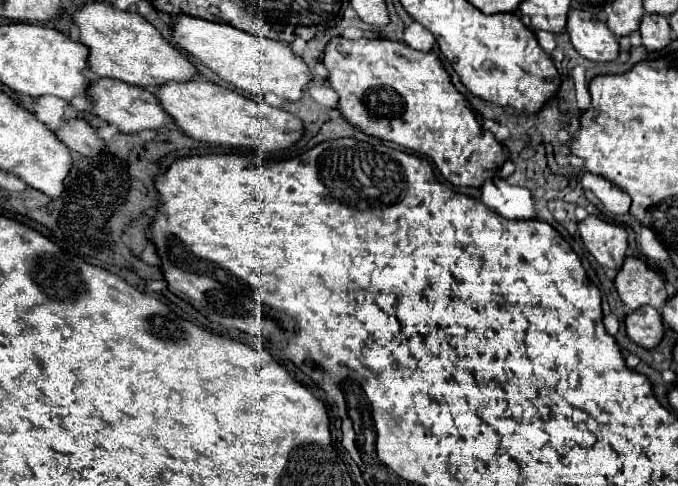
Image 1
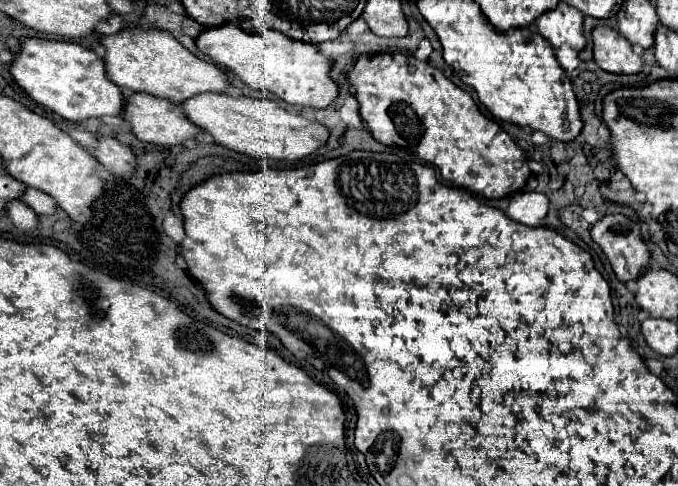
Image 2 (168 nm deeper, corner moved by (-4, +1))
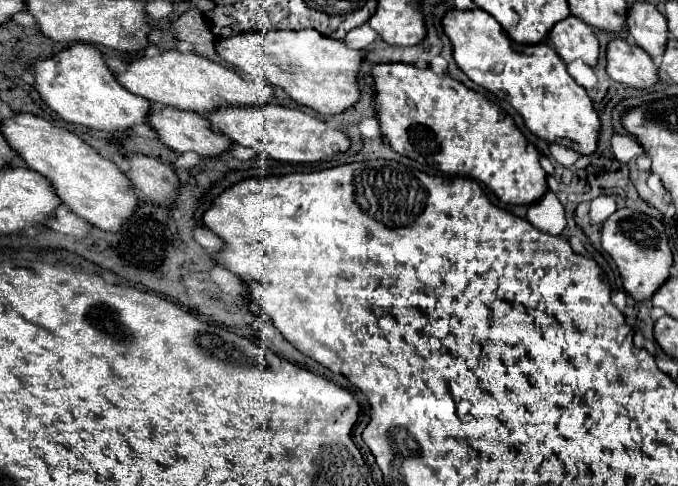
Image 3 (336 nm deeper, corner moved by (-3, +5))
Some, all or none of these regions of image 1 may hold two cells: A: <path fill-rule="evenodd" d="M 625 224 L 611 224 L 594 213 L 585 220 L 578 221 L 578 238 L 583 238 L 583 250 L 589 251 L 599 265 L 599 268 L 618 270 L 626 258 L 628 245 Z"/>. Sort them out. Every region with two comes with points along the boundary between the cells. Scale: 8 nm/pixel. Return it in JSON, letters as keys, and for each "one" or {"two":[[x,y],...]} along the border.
{"A":"one"}

